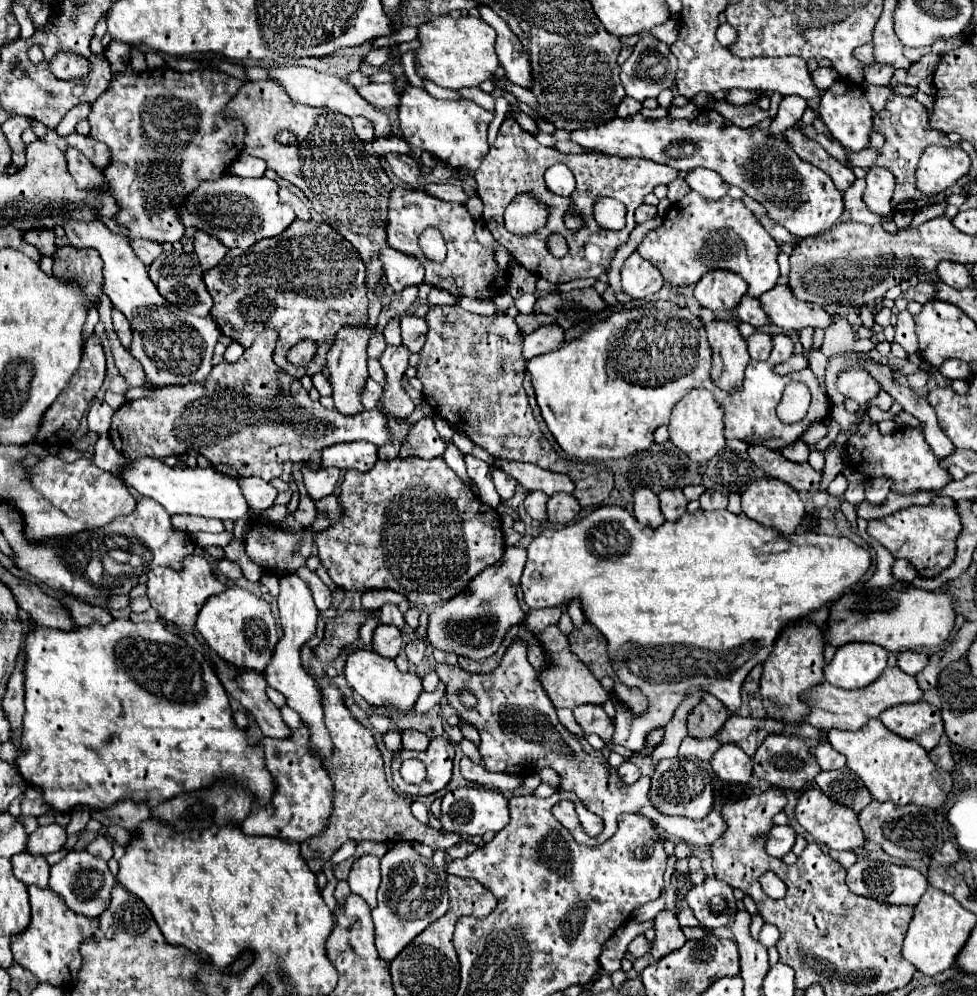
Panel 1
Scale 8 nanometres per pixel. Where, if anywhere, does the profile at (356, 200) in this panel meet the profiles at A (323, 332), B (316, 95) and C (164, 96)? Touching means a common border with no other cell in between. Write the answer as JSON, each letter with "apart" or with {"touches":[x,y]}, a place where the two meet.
{"A":{"touches":[347,240]},"B":{"touches":[306,104]},"C":{"touches":[236,118]}}

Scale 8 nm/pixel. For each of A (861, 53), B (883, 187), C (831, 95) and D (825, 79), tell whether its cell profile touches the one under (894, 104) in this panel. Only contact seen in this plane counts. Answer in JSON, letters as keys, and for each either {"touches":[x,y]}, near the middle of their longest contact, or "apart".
{"A":"apart","B":{"touches":[894,186]},"C":{"touches":[872,120]},"D":"apart"}

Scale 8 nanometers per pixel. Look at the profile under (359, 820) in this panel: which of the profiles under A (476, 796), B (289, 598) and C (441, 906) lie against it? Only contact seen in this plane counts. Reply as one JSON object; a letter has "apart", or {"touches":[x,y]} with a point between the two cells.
{"A":{"touches":[453,832]},"B":{"touches":[327,732]},"C":{"touches":[403,841]}}

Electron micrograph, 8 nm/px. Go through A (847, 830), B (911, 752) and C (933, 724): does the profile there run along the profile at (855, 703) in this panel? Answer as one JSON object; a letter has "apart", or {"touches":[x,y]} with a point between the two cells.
{"A":"apart","B":{"touches":[853,729]},"C":{"touches":[898,704]}}

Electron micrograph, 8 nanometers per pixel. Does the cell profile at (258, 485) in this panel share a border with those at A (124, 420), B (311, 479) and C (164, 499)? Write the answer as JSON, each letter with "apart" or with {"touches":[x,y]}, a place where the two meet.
{"A":{"touches":[254,476]},"B":"apart","C":{"touches":[242,493]}}

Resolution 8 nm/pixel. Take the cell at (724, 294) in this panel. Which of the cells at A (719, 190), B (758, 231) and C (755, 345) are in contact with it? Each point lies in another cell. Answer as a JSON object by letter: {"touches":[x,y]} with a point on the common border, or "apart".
{"A":"apart","B":{"touches":[728,271]},"C":"apart"}

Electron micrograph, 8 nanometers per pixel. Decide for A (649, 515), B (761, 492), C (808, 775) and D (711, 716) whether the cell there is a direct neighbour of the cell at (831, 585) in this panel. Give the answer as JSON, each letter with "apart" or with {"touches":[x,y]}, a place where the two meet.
{"A":{"touches":[647,525]},"B":{"touches":[770,527]},"C":"apart","D":{"touches":[717,698]}}

